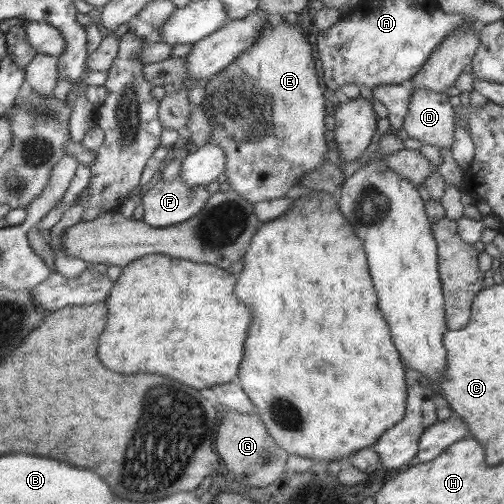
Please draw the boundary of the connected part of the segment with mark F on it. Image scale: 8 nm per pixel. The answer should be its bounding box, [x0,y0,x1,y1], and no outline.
[142,174,209,227]

